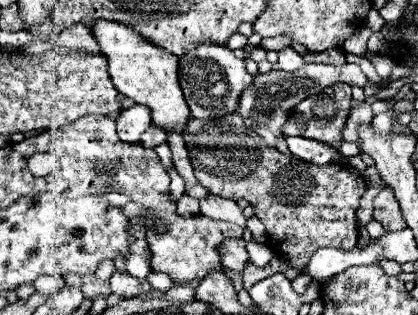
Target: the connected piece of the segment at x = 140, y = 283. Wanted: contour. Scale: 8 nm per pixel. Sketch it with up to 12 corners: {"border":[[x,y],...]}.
{"border":[[114,271],[112,293],[138,297],[152,289],[146,279]]}

